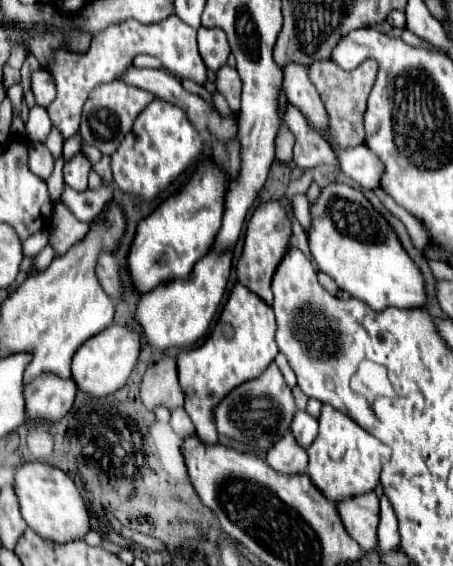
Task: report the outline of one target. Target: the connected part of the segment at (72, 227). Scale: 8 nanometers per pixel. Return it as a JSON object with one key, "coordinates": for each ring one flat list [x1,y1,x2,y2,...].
{"coordinates":[[61,203,55,205,53,211,53,233,49,237,49,243,55,247,57,255,67,253,75,243,79,243,89,231,87,223,77,221,67,207,63,207]]}

